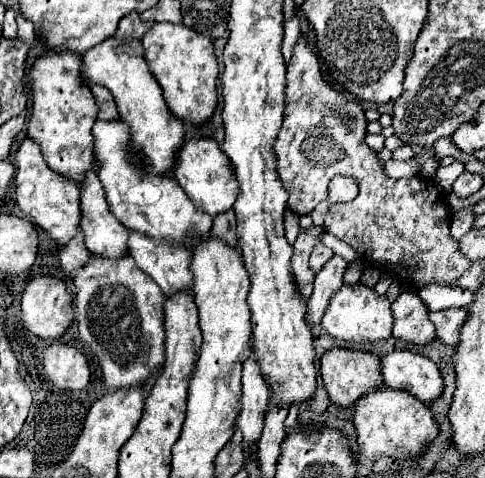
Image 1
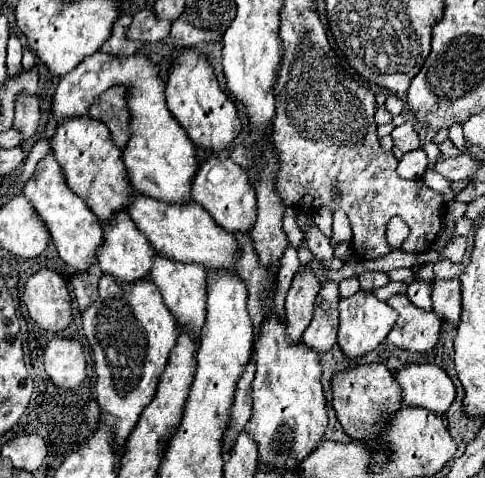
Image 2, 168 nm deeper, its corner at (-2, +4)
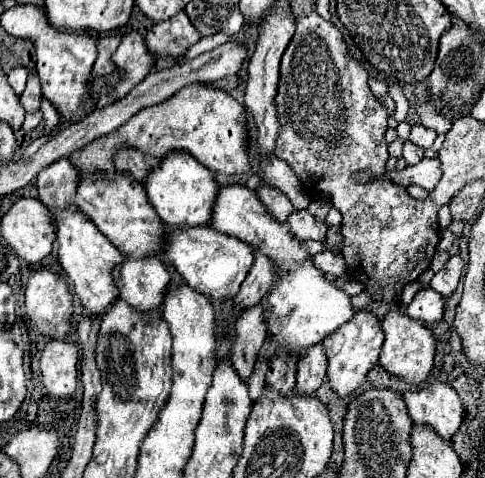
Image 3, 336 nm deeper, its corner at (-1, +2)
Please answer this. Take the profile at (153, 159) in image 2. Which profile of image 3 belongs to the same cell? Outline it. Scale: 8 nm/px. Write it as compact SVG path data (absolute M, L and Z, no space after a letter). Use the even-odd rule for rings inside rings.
M170 152L158 168L150 172L146 182L146 194L156 208L158 216L166 226L172 228L190 228L190 226L208 226L212 222L212 210L220 186L214 178L214 172L206 170L190 154Z

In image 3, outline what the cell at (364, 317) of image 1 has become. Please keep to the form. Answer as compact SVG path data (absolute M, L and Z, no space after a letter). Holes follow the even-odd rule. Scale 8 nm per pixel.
M358 310L350 322L342 324L322 342L324 354L328 358L326 378L328 378L330 390L334 390L338 398L350 396L354 390L358 390L366 382L366 374L378 364L382 342L384 342L384 332L380 328L380 322L370 312L364 312L364 310Z

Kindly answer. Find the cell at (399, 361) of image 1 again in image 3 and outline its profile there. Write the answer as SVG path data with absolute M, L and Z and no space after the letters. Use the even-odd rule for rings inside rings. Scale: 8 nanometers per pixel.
M438 380L426 388L418 388L418 392L404 394L404 402L414 424L436 430L444 440L450 440L458 432L464 418L462 402L456 392Z

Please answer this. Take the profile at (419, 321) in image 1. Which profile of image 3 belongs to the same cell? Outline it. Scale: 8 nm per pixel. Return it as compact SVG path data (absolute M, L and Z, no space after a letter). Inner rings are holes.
M394 308L394 310L384 318L382 330L384 330L384 334L386 334L384 348L382 348L382 356L380 356L382 368L384 368L388 374L392 374L392 376L396 376L398 380L402 380L402 382L408 382L408 384L412 384L412 386L422 384L422 382L428 378L428 374L430 374L432 366L434 366L436 340L434 340L434 336L432 336L432 332L430 332L424 324L420 324L420 322L412 320L408 314L400 312L398 308Z

